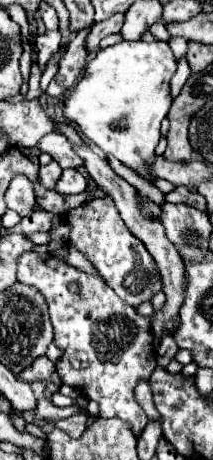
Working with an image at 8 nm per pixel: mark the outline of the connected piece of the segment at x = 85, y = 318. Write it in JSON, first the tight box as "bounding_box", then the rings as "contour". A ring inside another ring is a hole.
{"bounding_box":[17,253,157,437],"contour":[[[21,253],[17,259],[17,281],[37,287],[49,305],[49,315],[55,327],[53,343],[63,351],[55,365],[59,379],[65,385],[75,387],[87,399],[97,401],[101,417],[119,417],[131,423],[139,437],[147,425],[147,415],[135,401],[133,391],[139,381],[149,381],[157,367],[151,319],[123,303],[99,275],[87,275],[49,253]],[[71,281],[81,285],[81,295],[67,289]]]}

